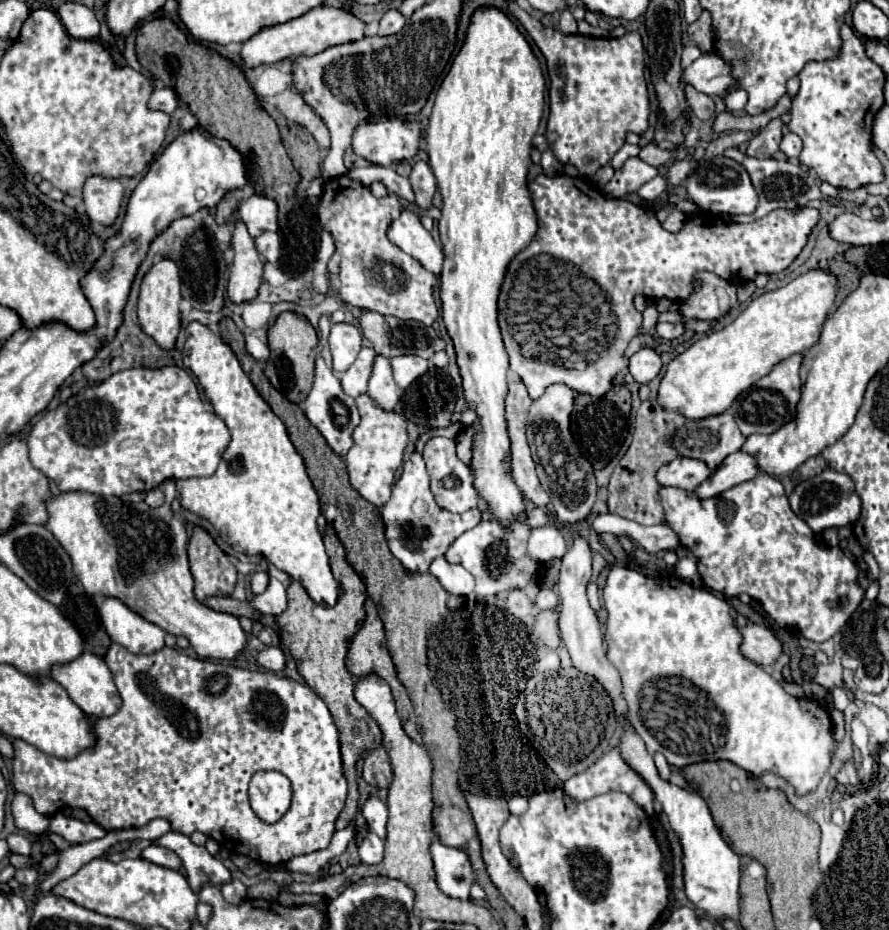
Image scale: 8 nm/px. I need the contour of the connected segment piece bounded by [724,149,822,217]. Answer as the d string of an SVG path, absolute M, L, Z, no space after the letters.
M728 149L724 155L738 161L748 171L752 185L756 187L760 201L758 201L758 207L754 211L754 217L764 217L774 209L788 209L788 207L796 207L800 203L808 203L812 199L822 197L816 181L808 175L808 171L796 163L790 163L788 159L782 159L782 161L778 161L778 159L754 159L754 157L748 157L746 153L742 153L740 149Z

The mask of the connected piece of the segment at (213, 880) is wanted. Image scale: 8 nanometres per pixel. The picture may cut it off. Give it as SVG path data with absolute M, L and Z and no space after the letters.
M168 831L162 837L154 839L152 843L166 847L180 857L182 867L188 877L188 883L194 893L198 893L208 883L210 885L224 885L224 883L232 881L230 871L216 857L212 857L204 847L194 845L190 841L190 837L186 837L182 833Z

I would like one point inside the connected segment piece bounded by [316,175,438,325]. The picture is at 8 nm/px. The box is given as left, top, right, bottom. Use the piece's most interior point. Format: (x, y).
(374, 274)

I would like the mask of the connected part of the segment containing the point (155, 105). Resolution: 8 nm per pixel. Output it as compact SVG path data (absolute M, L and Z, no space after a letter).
M160 87L160 89L154 89L150 99L148 99L148 107L150 109L156 109L156 111L164 111L164 113L172 113L178 105L178 95L168 89L168 87Z

